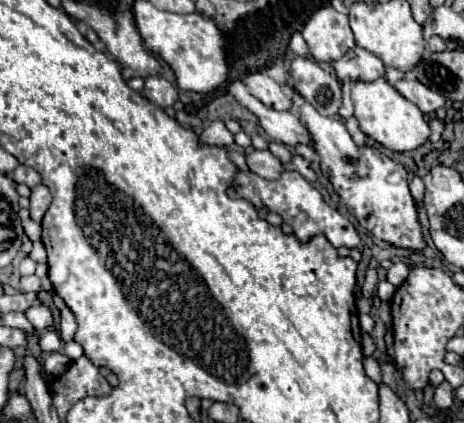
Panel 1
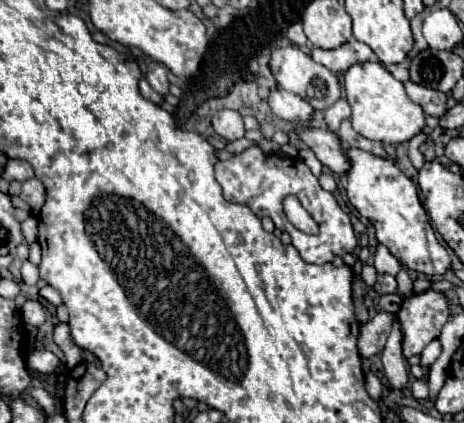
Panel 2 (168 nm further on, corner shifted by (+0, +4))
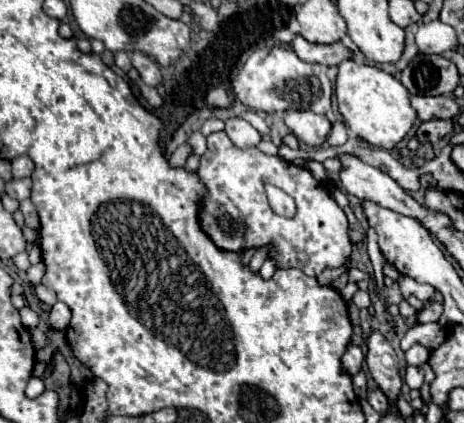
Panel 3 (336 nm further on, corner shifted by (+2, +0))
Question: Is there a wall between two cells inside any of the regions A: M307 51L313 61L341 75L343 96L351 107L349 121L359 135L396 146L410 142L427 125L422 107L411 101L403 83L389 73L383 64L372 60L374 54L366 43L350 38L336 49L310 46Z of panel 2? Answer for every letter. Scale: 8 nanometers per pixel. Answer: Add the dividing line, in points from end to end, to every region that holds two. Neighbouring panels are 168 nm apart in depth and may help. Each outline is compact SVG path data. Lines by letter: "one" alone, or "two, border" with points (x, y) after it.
A: two, border (371, 60), (368, 59), (363, 62), (354, 63), (341, 75)

